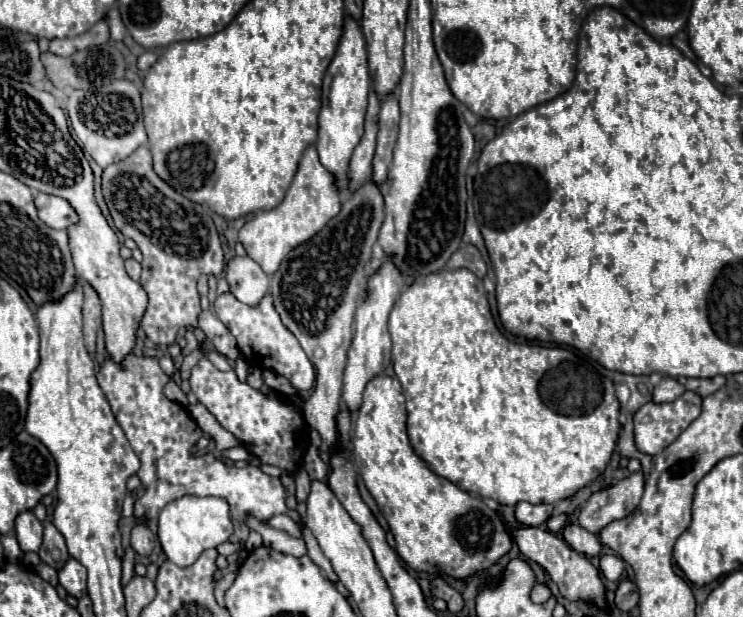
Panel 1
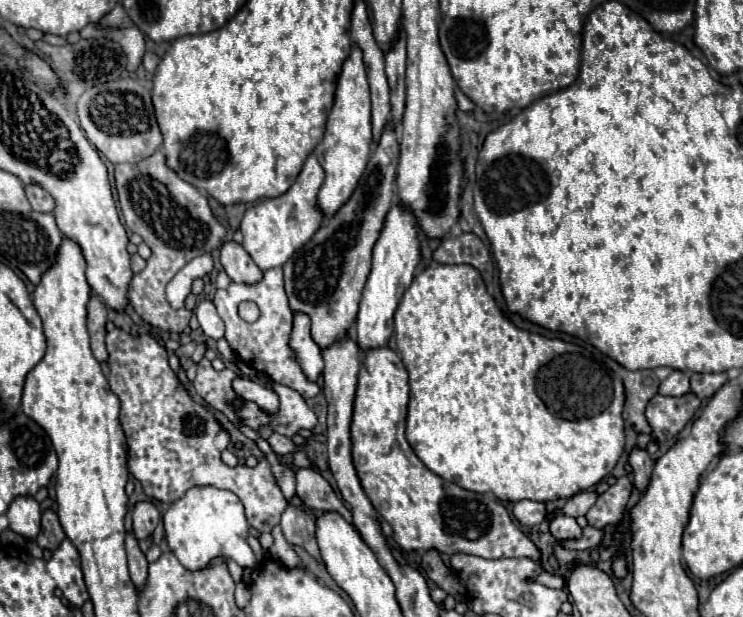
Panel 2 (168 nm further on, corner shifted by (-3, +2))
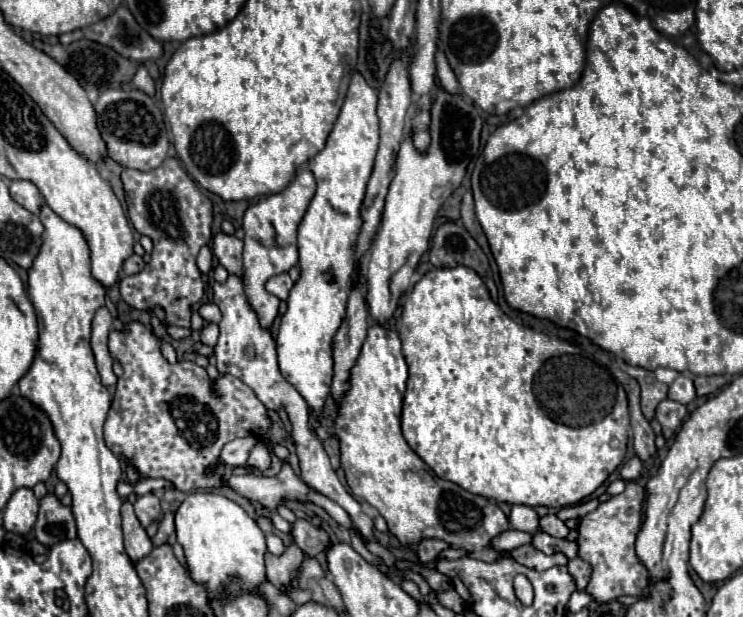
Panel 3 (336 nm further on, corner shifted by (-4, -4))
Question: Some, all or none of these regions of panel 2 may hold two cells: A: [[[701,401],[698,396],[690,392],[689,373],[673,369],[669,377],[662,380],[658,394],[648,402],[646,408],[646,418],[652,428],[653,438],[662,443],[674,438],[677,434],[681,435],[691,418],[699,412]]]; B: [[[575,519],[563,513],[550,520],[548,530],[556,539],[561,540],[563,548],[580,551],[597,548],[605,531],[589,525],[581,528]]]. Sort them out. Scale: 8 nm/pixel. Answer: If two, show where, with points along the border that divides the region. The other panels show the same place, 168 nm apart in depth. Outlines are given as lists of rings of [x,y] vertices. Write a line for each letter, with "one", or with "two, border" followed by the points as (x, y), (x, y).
A: two, border (689, 392), (678, 396), (658, 394)
B: two, border (582, 528), (579, 537), (561, 540)

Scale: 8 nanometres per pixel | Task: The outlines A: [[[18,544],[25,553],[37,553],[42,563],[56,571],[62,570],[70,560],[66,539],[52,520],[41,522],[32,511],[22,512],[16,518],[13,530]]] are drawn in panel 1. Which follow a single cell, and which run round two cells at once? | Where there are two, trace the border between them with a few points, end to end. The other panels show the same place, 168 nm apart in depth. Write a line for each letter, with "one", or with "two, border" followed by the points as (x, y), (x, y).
A: two, border (43, 522), (42, 540), (37, 552)

